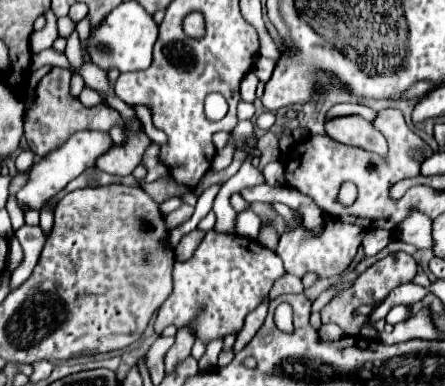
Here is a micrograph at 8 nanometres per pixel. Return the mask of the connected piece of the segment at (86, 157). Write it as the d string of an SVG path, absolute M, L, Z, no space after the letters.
M78 132L74 134L62 148L50 152L46 158L36 162L28 172L28 182L22 186L22 190L16 194L18 202L26 202L30 208L40 210L46 200L50 200L56 192L60 192L70 180L80 176L86 168L94 166L96 156L106 152L110 146L110 138L102 132Z

